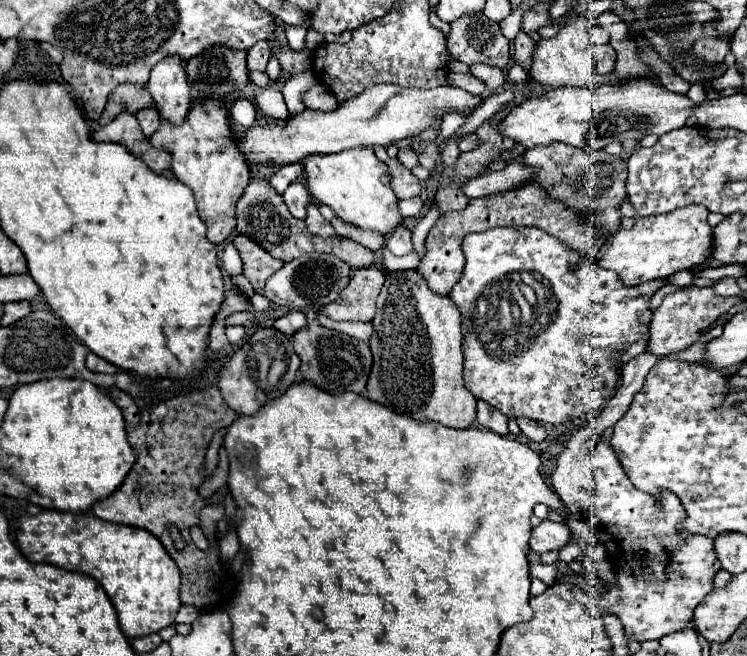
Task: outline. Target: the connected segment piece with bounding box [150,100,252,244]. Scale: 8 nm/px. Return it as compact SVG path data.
M198 100L180 126L162 120L150 140L154 146L172 152L174 176L194 192L198 214L208 228L208 240L214 244L224 242L236 228L236 202L252 180L252 168L236 146L226 104L220 100Z

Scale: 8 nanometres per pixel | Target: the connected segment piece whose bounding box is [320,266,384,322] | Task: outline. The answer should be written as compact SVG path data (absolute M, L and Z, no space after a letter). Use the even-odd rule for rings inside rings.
M378 266L362 268L358 278L352 278L342 296L320 308L332 320L372 320L376 312L376 298L384 284L384 272Z

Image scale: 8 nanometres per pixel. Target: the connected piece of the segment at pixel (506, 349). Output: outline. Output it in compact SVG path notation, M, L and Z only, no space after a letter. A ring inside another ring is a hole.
M492 228L478 234L468 234L462 240L462 250L466 256L466 268L458 284L452 288L450 298L458 306L462 314L462 334L464 334L464 382L466 388L478 398L488 402L490 406L498 408L508 418L514 416L530 416L538 422L550 422L550 424L562 424L574 418L580 418L582 414L596 412L604 406L604 398L612 396L612 390L616 386L616 380L620 376L622 366L646 350L648 346L648 326L652 320L650 310L650 296L666 284L666 280L650 280L642 282L635 287L622 284L618 274L614 270L598 268L596 260L590 260L574 250L570 250L566 244L562 244L558 238L542 232L540 228Z

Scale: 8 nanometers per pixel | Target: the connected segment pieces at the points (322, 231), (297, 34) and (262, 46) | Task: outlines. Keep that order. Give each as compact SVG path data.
M310 204L308 206L308 212L306 212L306 220L304 220L310 228L310 232L314 232L316 236L334 236L336 230L332 228L330 222L324 220L324 216L320 214L318 206L316 204Z
M286 26L286 38L292 50L300 52L306 48L306 28L304 26Z
M260 40L258 44L254 44L254 46L248 50L248 70L264 72L264 70L266 70L266 64L268 64L268 58L270 58L268 42L266 42L266 40Z

